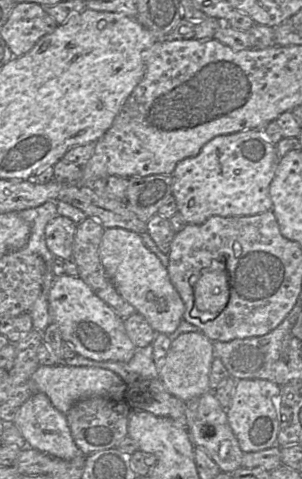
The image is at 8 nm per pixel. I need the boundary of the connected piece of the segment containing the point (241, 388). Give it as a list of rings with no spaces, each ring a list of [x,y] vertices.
[[[264,379],[237,380],[231,404],[226,409],[228,423],[243,453],[258,452],[276,445],[279,432],[281,386]]]

